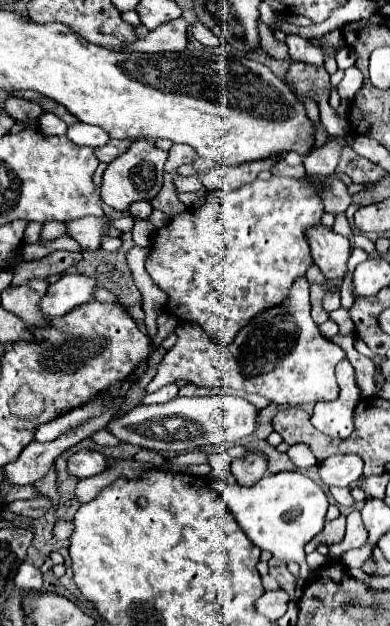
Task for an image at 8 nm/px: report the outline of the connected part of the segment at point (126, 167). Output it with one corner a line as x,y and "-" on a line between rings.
139,136
131,142
127,152
123,152
119,158
115,158
105,174
103,174
103,184
101,184
101,198
107,206
115,210
127,210
131,202
137,200
153,200
155,194
163,186
163,166
167,162
167,152
157,148
155,142

